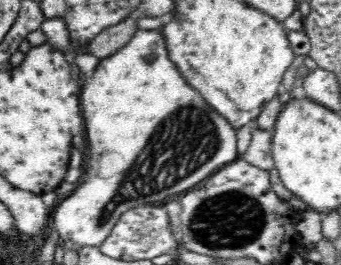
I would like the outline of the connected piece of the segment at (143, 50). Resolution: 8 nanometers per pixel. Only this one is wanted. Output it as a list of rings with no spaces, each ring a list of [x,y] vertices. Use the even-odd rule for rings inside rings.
[[[137,30],[122,48],[108,58],[99,59],[92,78],[81,86],[80,106],[90,152],[85,152],[88,168],[85,177],[83,175],[79,181],[79,187],[64,196],[63,202],[53,212],[52,227],[62,241],[70,240],[79,248],[100,248],[126,210],[152,205],[152,202],[160,202],[172,194],[184,194],[200,180],[239,158],[237,128],[184,82],[166,54],[161,34]]]

